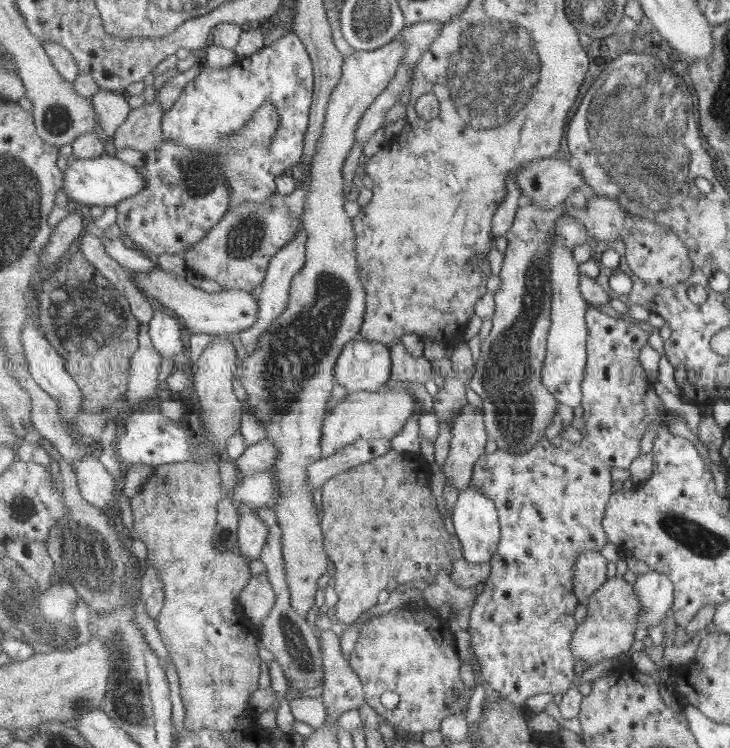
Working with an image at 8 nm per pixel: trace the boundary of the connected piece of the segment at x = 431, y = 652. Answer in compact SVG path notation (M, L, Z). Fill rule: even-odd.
M414 604L403 605L399 609L393 609L387 614L369 618L360 629L355 647L350 655L352 669L363 683L366 702L380 715L383 721L392 727L398 727L409 732L433 732L441 730L443 720L451 715L457 715L469 704L469 698L473 694L473 688L463 684L461 680L461 660L455 648L455 635L449 628L449 620L440 615L438 608L431 605L416 606ZM459 690L459 700L453 702L451 694ZM385 692L396 692L399 696L398 705L389 709L383 706L381 698Z

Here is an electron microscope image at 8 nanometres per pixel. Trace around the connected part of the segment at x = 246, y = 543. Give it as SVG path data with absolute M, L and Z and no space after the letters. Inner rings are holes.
M243 511L238 526L237 554L249 560L260 559L263 547L268 543L269 530L255 512Z

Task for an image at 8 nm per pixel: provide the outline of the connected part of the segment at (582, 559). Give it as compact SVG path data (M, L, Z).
M583 551L576 560L576 596L588 607L590 597L607 582L609 560L599 551Z

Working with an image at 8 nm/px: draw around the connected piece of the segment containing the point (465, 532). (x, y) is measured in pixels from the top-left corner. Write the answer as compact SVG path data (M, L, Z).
M471 484L459 493L452 514L452 521L456 536L461 542L464 558L472 563L489 563L497 554L502 538L500 513L497 504L484 493L482 488Z

